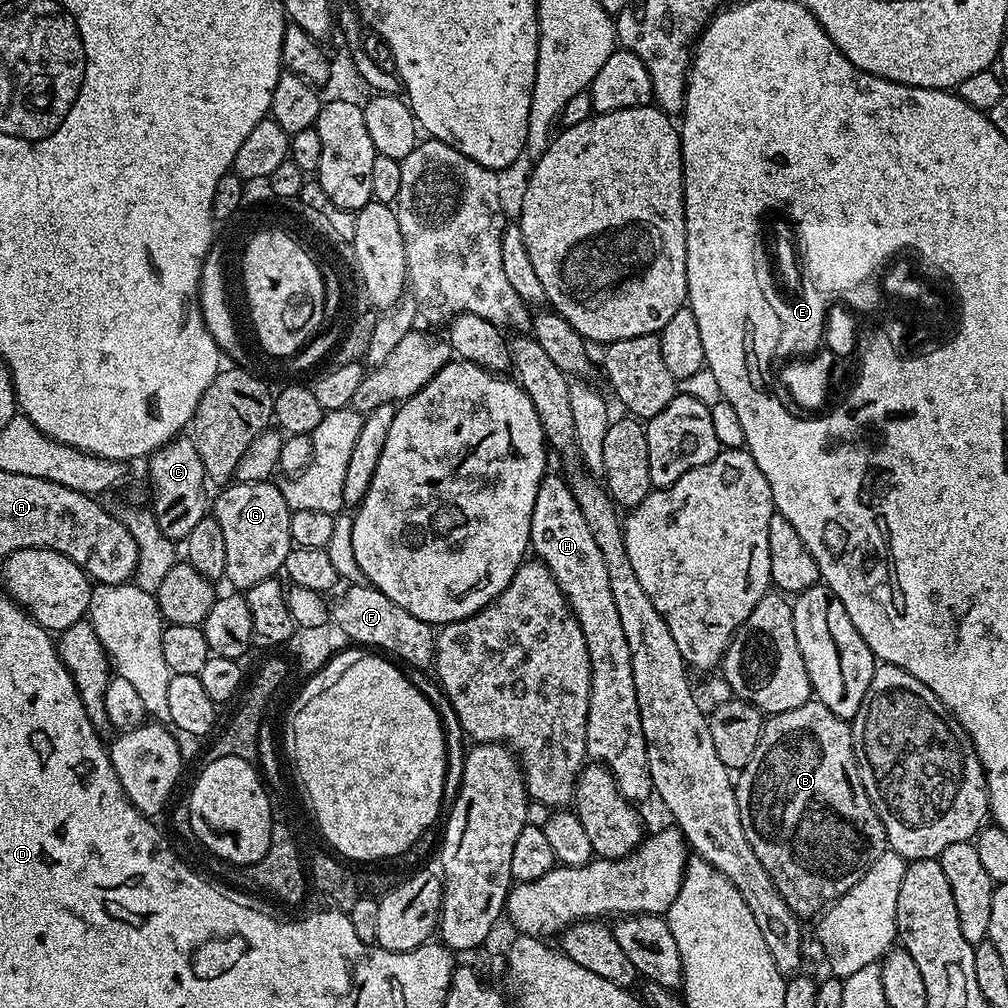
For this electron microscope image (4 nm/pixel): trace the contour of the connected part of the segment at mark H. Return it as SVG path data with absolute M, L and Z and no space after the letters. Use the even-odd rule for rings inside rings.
M560 474L552 475L545 475L538 486L538 498L534 498L532 503L534 512L530 518L530 548L558 582L586 638L592 671L586 722L588 756L610 770L618 790L625 798L641 802L648 795L651 797L654 789L648 769L646 738L642 734L642 718L638 714L638 698L634 694L630 646L626 646L622 618L618 618L614 594L610 594L610 578L606 578L602 550L598 550L594 534L590 534L590 526L586 526L586 518L582 518L582 510L578 510L578 502L567 479Z

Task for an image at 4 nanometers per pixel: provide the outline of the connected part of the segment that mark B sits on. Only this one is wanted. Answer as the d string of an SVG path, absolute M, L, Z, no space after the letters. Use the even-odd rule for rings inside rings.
M813 698L802 706L794 706L794 710L769 715L765 719L760 741L750 762L746 762L746 766L739 769L734 783L738 810L742 814L742 830L746 830L746 838L754 846L754 854L758 854L758 862L762 862L762 866L766 866L766 874L770 874L770 878L774 878L774 886L778 886L782 898L786 898L790 910L794 910L796 916L807 918L807 916L814 915L813 917L815 917L825 906L833 904L839 896L849 892L860 881L862 873L877 858L885 855L888 848L886 830L882 826L882 818L878 818L878 814L866 794L866 786L862 786L860 767L856 764L856 751L852 745L851 723L838 718L838 714L834 714L834 710L830 710L820 700Z

